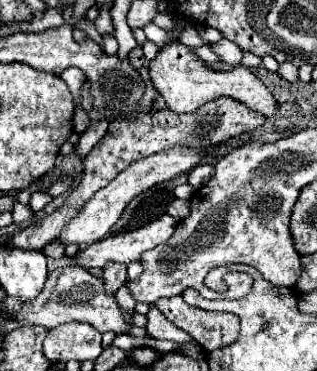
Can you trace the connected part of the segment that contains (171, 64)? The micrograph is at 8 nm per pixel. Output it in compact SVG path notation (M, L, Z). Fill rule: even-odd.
M174 41L174 43L162 47L158 51L158 55L150 61L148 69L150 69L150 79L152 79L154 89L164 97L168 109L174 113L192 113L198 107L202 107L204 103L218 99L218 97L232 97L238 103L244 103L248 109L252 109L264 117L272 117L278 107L272 93L250 71L250 67L238 65L230 71L214 71L198 57L198 53L192 47L186 47L180 41Z

